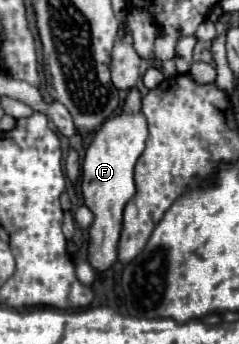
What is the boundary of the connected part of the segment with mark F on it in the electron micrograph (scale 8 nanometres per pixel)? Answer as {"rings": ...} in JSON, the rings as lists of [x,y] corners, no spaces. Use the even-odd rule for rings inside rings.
{"rings":[[[130,90],[124,114],[106,120],[94,134],[82,164],[82,198],[84,206],[94,214],[94,222],[88,230],[88,262],[94,272],[106,272],[118,260],[118,240],[122,232],[122,212],[128,200],[136,194],[134,186],[134,166],[144,152],[144,142],[148,138],[146,120],[140,114],[140,92]]]}

